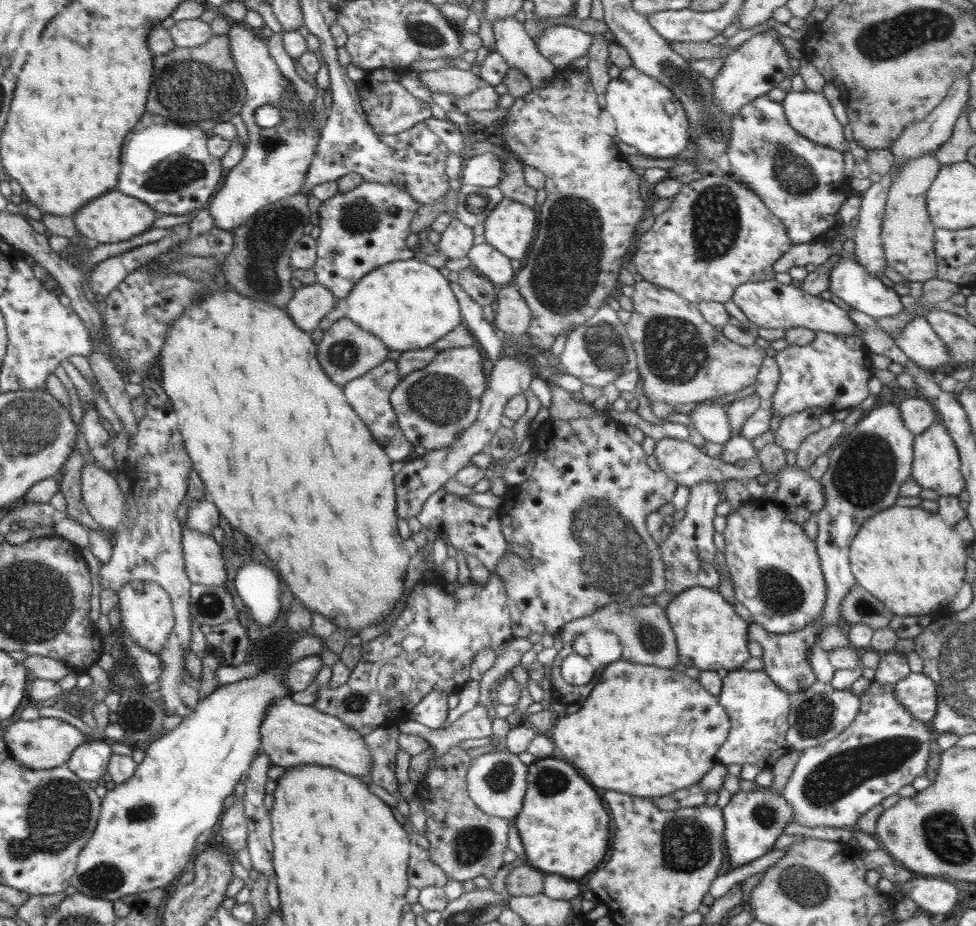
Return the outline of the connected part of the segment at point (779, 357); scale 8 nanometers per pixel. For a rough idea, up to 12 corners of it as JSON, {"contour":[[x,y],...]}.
{"contour":[[816,331],[773,358],[768,409],[858,407],[874,370],[860,337]]}

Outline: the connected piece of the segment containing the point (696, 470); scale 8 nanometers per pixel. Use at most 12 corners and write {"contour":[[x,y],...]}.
{"contour":[[662,438],[653,455],[679,486],[765,474],[710,458],[690,440]]}

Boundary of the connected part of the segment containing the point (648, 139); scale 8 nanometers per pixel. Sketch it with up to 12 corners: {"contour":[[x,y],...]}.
{"contour":[[638,68],[606,85],[616,136],[677,158],[691,140],[680,102]]}

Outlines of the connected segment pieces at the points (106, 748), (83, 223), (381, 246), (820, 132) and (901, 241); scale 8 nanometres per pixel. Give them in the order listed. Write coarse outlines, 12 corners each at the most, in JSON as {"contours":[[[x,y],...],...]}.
{"contours":[[[86,741],[66,765],[84,781],[100,780],[112,753],[110,741]],[[117,189],[72,214],[93,244],[153,228],[156,209]],[[364,181],[323,200],[313,266],[339,300],[370,271],[414,257],[420,204]],[[787,92],[781,106],[804,138],[842,154],[849,135],[823,93]],[[935,151],[900,163],[880,234],[891,266],[925,283],[937,274],[926,192]]]}

